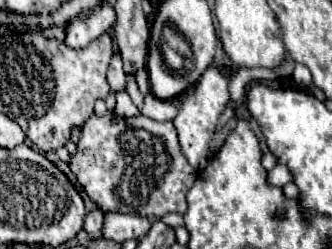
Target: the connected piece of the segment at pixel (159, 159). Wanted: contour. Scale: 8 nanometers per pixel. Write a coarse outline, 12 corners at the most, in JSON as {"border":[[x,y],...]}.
{"border":[[92,114],[70,172],[104,212],[186,212],[172,122]]}

